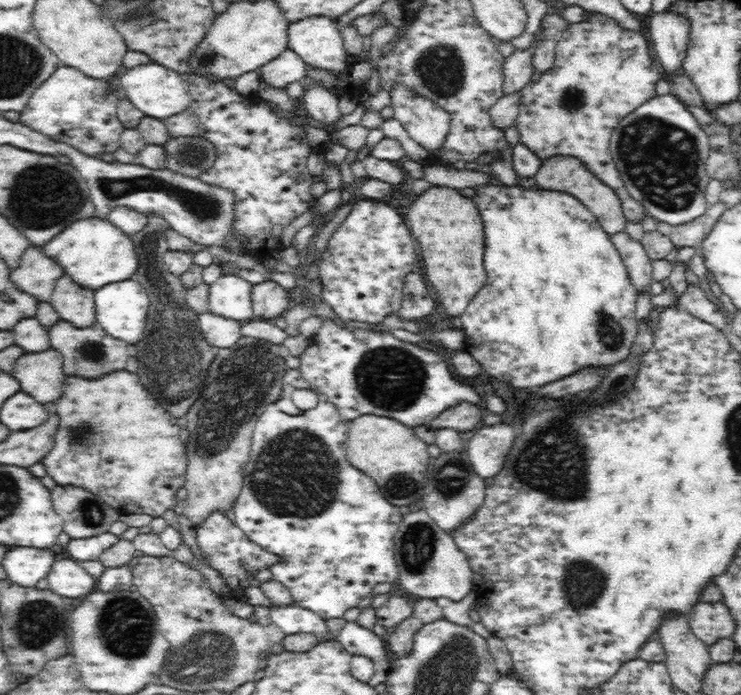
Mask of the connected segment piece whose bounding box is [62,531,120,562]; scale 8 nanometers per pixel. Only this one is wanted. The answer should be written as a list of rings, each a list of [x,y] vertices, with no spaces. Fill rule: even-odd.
[[[110,531],[91,536],[90,538],[70,539],[62,554],[70,556],[79,562],[99,560],[100,555],[111,546],[114,546],[119,537]]]

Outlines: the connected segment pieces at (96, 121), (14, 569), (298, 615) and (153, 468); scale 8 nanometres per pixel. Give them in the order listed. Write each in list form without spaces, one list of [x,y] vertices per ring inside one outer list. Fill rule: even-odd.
[[[62,65],[36,87],[18,122],[42,133],[48,140],[60,141],[69,148],[95,157],[103,152],[114,153],[122,147],[121,134],[125,126],[116,118],[116,104],[118,98],[108,82],[84,76],[78,69]]]
[[[11,547],[2,560],[7,579],[14,585],[34,587],[50,573],[60,554],[56,549]]]
[[[296,603],[289,605],[274,605],[269,609],[269,617],[279,626],[284,634],[312,633],[318,637],[318,643],[330,640],[325,620],[313,613],[312,610],[298,606]]]
[[[120,370],[98,380],[78,376],[66,378],[64,394],[56,402],[60,424],[54,434],[54,448],[41,460],[47,474],[60,486],[74,485],[97,494],[106,505],[122,513],[162,517],[177,505],[176,492],[185,486],[187,454],[176,418],[166,412],[136,378]]]

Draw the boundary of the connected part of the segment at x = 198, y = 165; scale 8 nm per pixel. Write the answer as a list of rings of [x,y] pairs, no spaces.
[[[201,136],[169,137],[164,152],[168,169],[194,178],[211,169],[216,160],[215,146]]]

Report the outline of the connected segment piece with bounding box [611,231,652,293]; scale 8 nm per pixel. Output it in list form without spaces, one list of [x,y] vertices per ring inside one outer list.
[[[625,231],[611,236],[615,249],[620,253],[626,265],[628,276],[638,293],[651,292],[652,286],[652,259],[644,250],[640,241],[634,241],[626,235]]]

